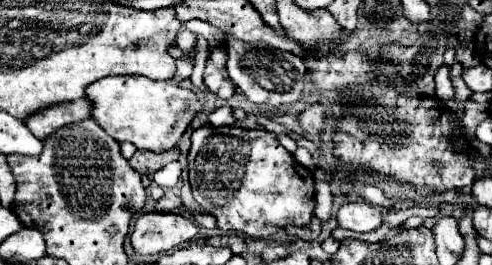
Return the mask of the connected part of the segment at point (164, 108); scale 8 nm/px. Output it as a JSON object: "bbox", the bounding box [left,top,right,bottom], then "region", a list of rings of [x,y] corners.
{"bbox":[85,75,201,153],"region":[[[141,75],[103,77],[85,87],[91,101],[91,117],[119,143],[129,141],[137,149],[163,153],[173,149],[193,117],[201,111],[199,99],[191,89],[183,89],[173,81],[151,81]]]}

